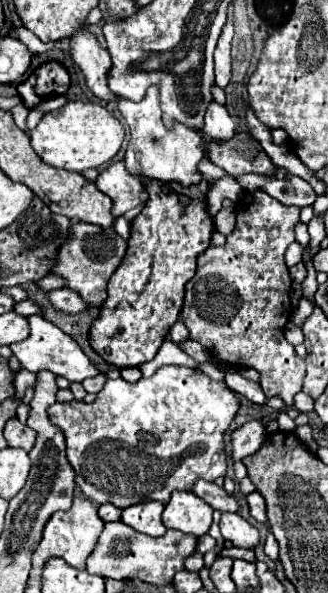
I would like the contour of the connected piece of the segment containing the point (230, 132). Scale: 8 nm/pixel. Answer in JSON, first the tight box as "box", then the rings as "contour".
{"box":[202,103,234,143],"contour":[[[210,103],[210,109],[206,111],[206,125],[202,129],[202,137],[206,143],[210,141],[228,141],[234,137],[234,121],[230,119],[226,107],[218,103]]]}

